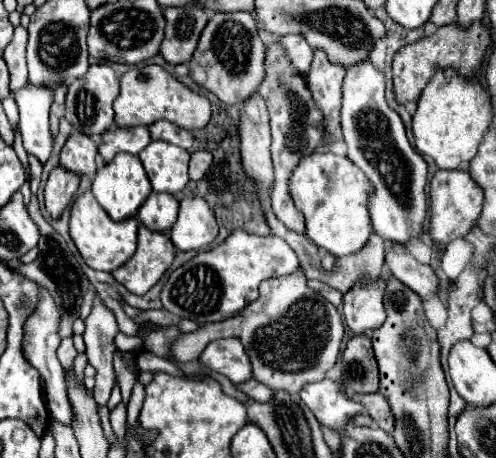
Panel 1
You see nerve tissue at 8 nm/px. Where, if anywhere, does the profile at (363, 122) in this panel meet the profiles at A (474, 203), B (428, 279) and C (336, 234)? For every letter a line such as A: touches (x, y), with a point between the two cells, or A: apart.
A: touches (427, 195)
B: touches (398, 243)
C: touches (373, 187)

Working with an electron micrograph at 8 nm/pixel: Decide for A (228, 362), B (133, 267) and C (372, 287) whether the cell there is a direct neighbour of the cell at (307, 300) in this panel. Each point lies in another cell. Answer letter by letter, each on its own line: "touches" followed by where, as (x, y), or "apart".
A: touches (242, 346)
B: apart
C: touches (342, 318)

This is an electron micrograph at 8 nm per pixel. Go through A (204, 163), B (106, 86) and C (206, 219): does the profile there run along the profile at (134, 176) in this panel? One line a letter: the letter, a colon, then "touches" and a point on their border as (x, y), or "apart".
A: apart
B: apart
C: apart

